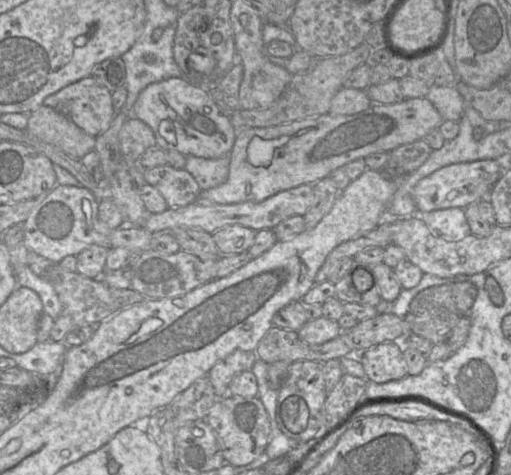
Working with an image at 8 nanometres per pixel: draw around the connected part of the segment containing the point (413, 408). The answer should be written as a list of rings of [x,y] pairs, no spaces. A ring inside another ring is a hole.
[[[416,402],[395,404],[367,405],[353,413],[355,417],[390,416],[406,422],[435,422],[446,421],[460,425],[460,421],[436,409]]]

